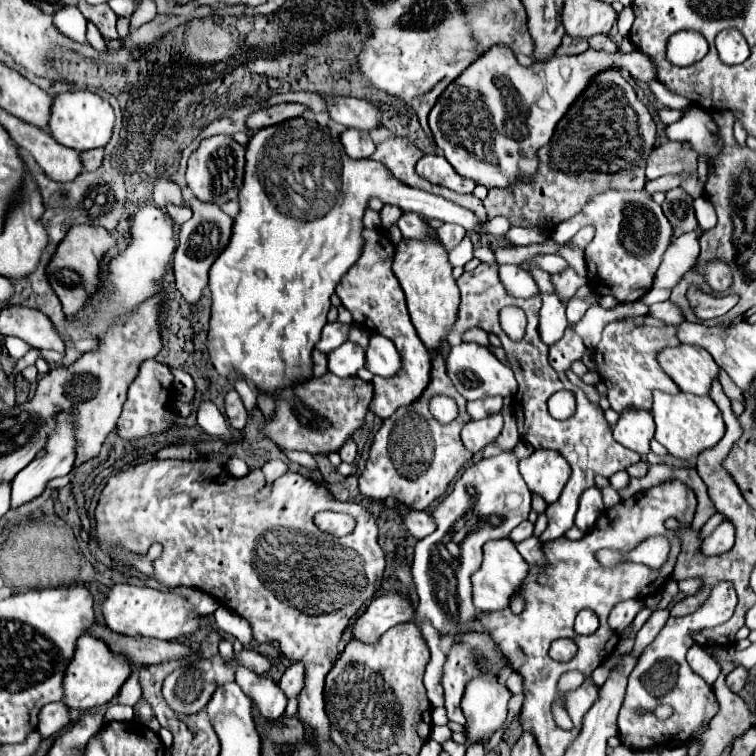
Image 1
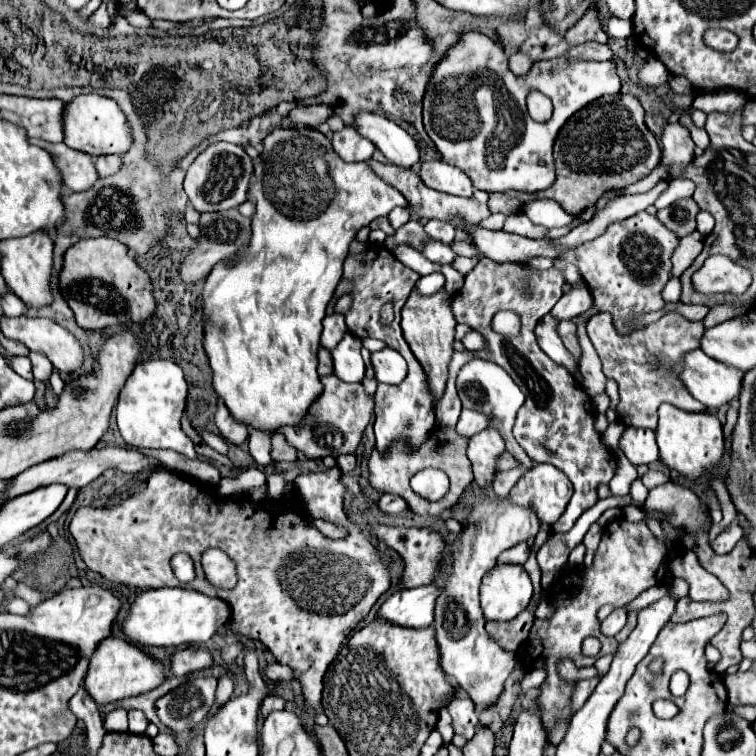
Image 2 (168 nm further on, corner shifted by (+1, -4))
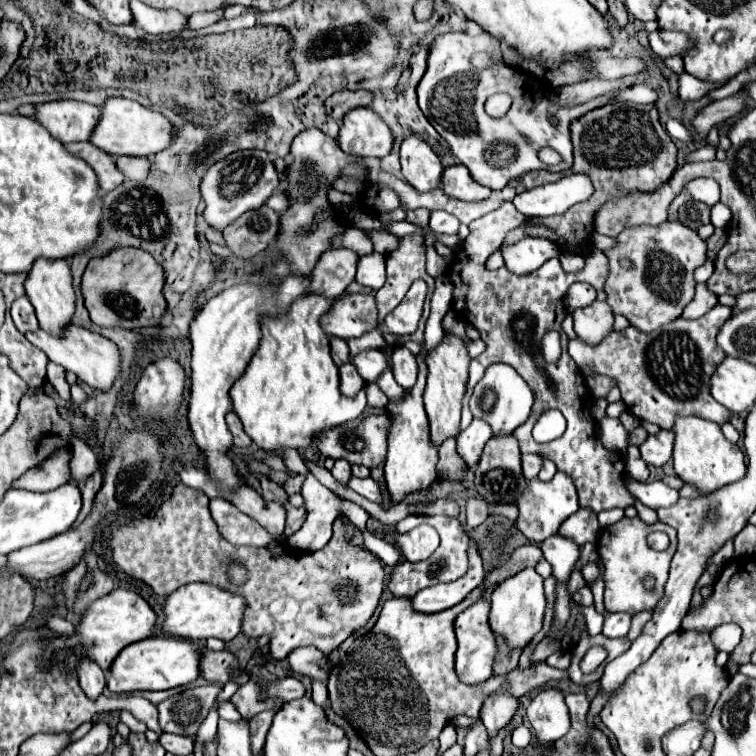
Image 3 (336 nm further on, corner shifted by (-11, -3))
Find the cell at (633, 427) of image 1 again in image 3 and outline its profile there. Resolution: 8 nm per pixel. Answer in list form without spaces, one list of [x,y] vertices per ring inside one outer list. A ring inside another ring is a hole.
[[[658,431],[656,435],[648,435],[638,449],[648,465],[662,467],[672,457],[672,445],[674,445],[674,431]]]

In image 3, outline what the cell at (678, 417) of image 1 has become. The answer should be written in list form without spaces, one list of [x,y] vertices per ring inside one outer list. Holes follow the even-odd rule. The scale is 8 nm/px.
[[[676,417],[674,433],[676,441],[672,459],[674,459],[674,471],[682,481],[698,485],[698,489],[704,493],[712,493],[744,477],[746,473],[744,453],[740,451],[738,445],[730,443],[724,437],[722,427],[718,423],[710,423],[700,417]]]

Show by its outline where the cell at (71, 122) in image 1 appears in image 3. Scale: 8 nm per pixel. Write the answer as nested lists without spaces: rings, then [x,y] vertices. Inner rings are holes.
[[[110,97],[102,105],[102,115],[90,135],[90,143],[108,151],[110,155],[132,155],[132,157],[150,157],[172,143],[172,125],[166,117],[156,111],[142,107],[136,101],[124,97]]]

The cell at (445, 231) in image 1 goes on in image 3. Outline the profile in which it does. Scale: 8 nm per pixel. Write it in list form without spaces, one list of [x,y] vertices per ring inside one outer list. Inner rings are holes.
[[[432,211],[432,215],[430,215],[430,229],[434,233],[456,235],[458,229],[460,229],[460,221],[454,215],[448,215],[446,211]]]

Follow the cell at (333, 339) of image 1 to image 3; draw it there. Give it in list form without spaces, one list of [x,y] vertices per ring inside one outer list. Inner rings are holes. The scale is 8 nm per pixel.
[[[356,293],[334,301],[330,313],[322,317],[322,327],[328,335],[340,339],[360,337],[376,327],[376,303],[372,295]]]

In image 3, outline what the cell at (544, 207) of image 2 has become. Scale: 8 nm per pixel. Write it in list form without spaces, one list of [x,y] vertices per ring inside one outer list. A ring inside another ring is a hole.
[[[566,175],[556,183],[522,191],[514,197],[514,207],[526,217],[562,215],[572,205],[586,201],[592,195],[592,183],[586,175]]]

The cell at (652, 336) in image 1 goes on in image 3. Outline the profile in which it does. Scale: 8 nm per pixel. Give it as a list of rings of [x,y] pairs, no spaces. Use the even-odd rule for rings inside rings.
[[[716,305],[700,319],[688,321],[678,317],[648,335],[634,327],[626,327],[618,333],[612,331],[612,335],[596,347],[588,347],[586,343],[580,343],[580,339],[570,339],[568,353],[578,367],[588,365],[596,373],[614,379],[622,391],[622,401],[638,419],[656,423],[660,429],[672,429],[676,415],[694,415],[722,425],[730,419],[730,411],[716,403],[708,391],[710,375],[724,359],[724,351],[718,347],[716,335],[730,315],[732,309]]]

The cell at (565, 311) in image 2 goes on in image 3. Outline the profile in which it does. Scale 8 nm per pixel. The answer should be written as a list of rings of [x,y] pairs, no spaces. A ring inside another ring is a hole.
[[[598,299],[582,309],[574,309],[572,319],[574,319],[576,335],[590,345],[600,343],[612,331],[612,323],[614,323],[610,305]]]

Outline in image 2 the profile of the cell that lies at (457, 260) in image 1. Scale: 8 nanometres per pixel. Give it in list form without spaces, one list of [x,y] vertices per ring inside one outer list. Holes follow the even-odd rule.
[[[432,272],[430,276],[420,276],[416,282],[416,292],[422,296],[432,296],[442,290],[445,285],[445,277],[440,272]],[[430,278],[430,280],[428,280]]]

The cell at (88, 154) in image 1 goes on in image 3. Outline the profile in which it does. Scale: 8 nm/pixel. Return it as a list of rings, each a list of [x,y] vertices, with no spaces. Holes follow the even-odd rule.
[[[116,157],[116,167],[120,167],[126,179],[142,181],[148,175],[150,159],[148,157]]]

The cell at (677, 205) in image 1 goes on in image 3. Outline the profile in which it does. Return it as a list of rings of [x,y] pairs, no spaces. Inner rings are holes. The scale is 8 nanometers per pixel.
[[[688,201],[680,207],[680,223],[698,231],[702,225],[710,223],[710,205],[700,201]]]

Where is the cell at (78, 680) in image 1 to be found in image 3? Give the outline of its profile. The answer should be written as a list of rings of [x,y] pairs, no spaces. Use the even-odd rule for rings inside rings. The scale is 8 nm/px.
[[[148,637],[144,641],[136,641],[128,645],[120,655],[114,659],[108,671],[108,689],[112,693],[134,693],[134,691],[162,691],[192,683],[198,675],[200,651],[194,643],[174,637]]]

